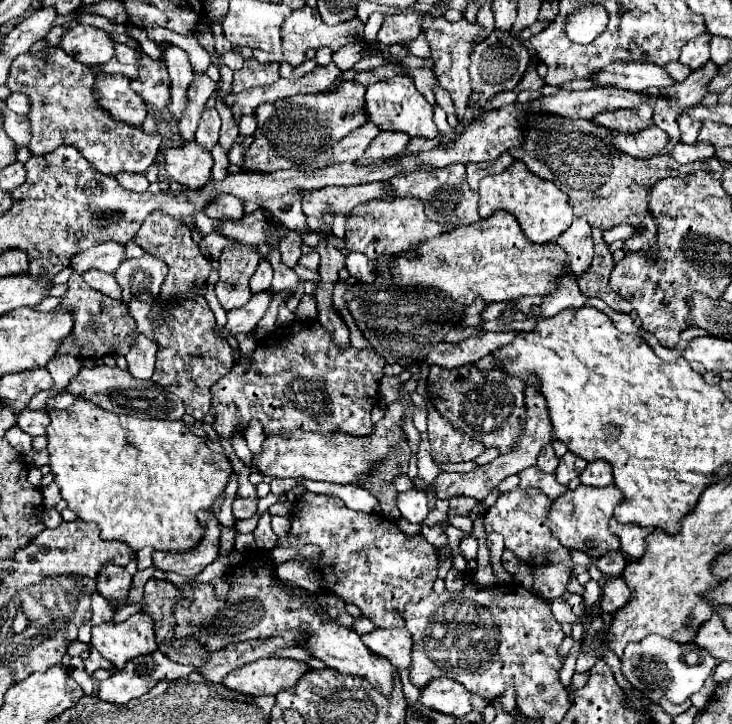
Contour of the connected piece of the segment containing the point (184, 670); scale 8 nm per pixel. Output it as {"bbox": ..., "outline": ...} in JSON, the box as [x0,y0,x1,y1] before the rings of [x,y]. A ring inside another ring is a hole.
{"bbox":[97,652,195,706],"outline":[[[153,652],[149,656],[137,656],[127,662],[127,666],[119,672],[113,672],[107,680],[99,684],[97,696],[109,704],[125,706],[129,700],[147,694],[159,680],[173,682],[177,678],[185,678],[195,668],[175,664],[165,658],[161,652]]]}

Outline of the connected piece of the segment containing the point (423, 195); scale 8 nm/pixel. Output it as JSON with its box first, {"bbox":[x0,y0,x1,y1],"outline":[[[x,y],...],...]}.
{"bbox":[387,164,479,226],"outline":[[[451,164],[443,168],[431,168],[431,170],[413,170],[403,176],[393,176],[387,180],[391,184],[391,194],[399,198],[421,198],[425,206],[425,216],[429,220],[435,220],[439,224],[453,224],[453,226],[469,226],[479,220],[477,212],[477,200],[479,196],[469,190],[467,176],[465,176],[465,164]]]}

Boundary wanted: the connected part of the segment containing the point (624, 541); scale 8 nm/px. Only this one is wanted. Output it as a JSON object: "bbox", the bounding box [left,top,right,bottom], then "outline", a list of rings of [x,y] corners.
{"bbox":[609,518,653,558],"outline":[[[615,518],[609,522],[609,530],[619,536],[621,540],[621,552],[631,556],[631,558],[641,558],[647,542],[645,538],[653,532],[653,528],[643,528],[637,524],[619,524]]]}

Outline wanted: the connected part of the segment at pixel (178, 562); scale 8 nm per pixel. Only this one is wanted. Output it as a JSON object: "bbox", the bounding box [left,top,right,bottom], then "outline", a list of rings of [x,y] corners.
{"bbox":[153,512,219,576],"outline":[[[199,512],[199,522],[205,526],[205,536],[189,552],[153,552],[153,566],[163,572],[195,576],[217,558],[219,552],[219,522],[209,512]]]}

